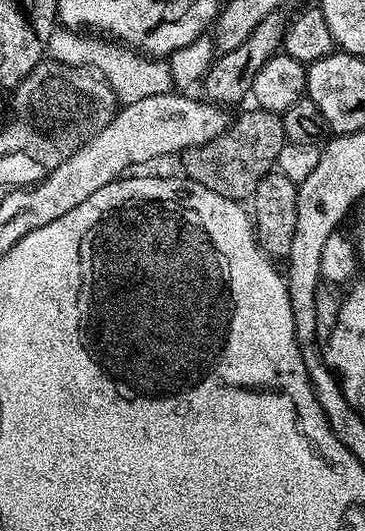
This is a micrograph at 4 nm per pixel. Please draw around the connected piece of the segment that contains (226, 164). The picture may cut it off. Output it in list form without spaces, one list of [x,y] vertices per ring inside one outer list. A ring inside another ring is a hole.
[[[251,109],[245,115],[240,115],[229,122],[227,129],[211,139],[206,145],[202,145],[198,150],[193,149],[187,152],[184,167],[189,176],[195,178],[197,183],[206,185],[214,193],[218,193],[227,199],[237,201],[251,200],[255,193],[256,186],[262,181],[265,174],[271,172],[276,167],[276,162],[272,160],[272,155],[276,154],[276,147],[284,147],[284,142],[280,139],[280,132],[284,130],[283,118],[276,123],[281,116],[274,119],[274,111],[261,111]]]

